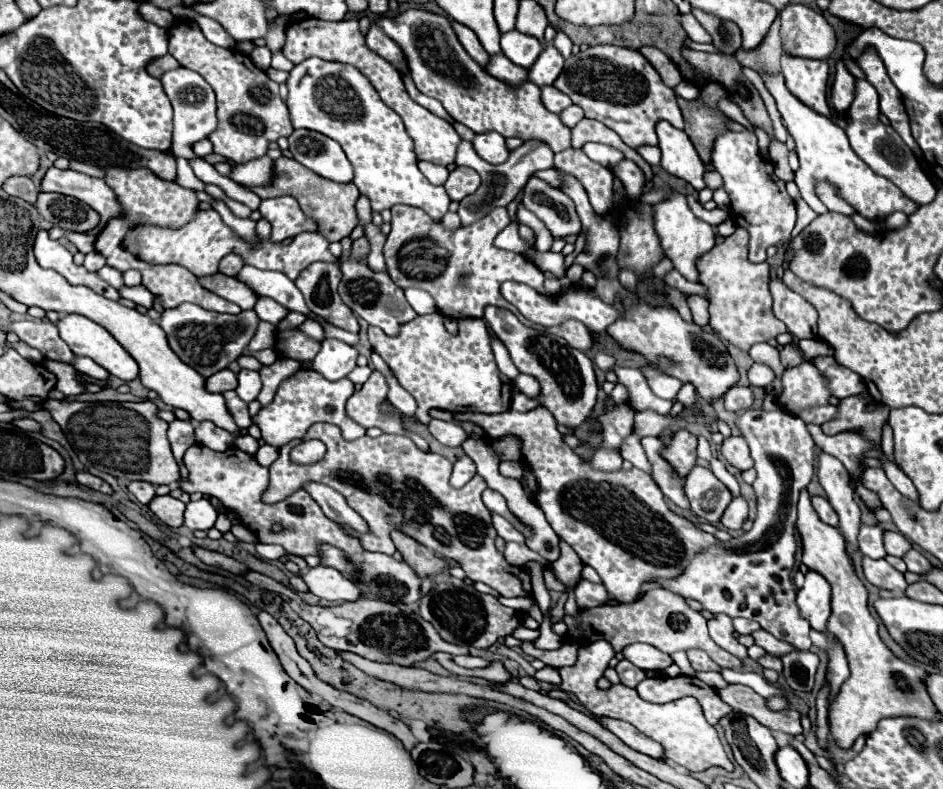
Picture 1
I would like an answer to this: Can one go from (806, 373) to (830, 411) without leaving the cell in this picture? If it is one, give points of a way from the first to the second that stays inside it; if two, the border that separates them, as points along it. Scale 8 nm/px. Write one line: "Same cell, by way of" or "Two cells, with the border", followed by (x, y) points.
Two cells, with the border (798, 415), (798, 413), (803, 408), (829, 404)

